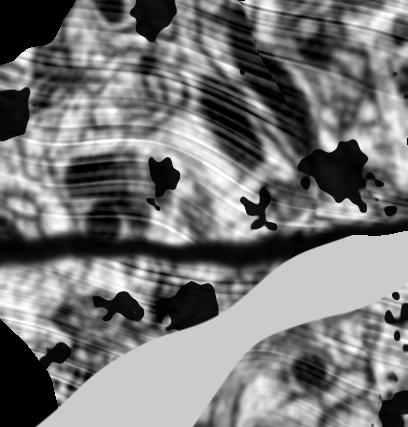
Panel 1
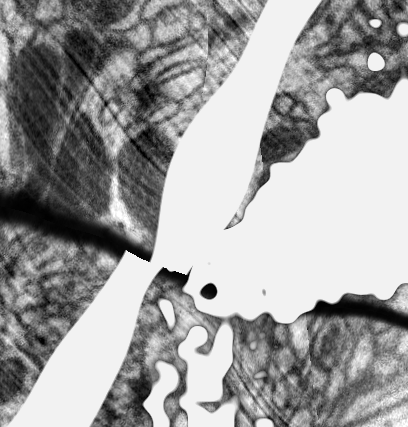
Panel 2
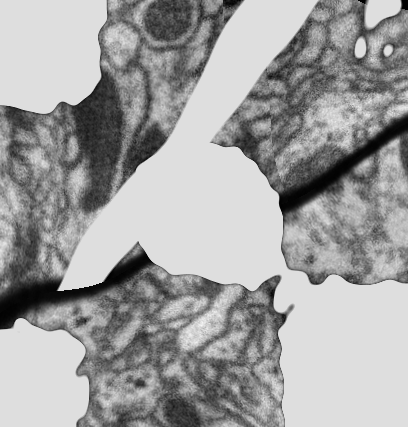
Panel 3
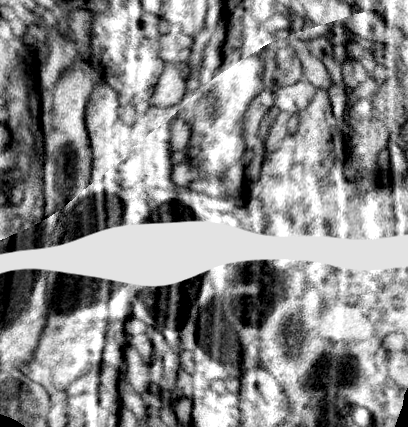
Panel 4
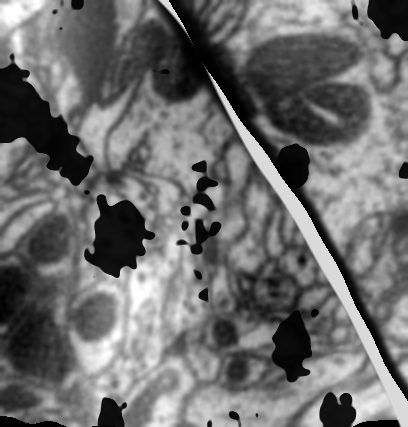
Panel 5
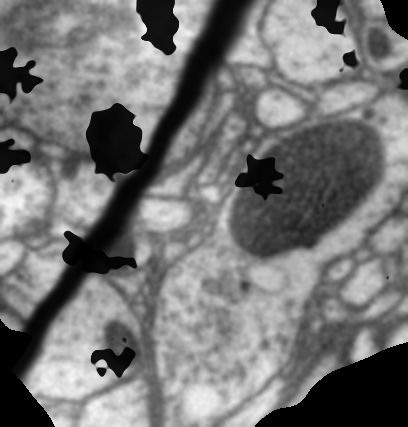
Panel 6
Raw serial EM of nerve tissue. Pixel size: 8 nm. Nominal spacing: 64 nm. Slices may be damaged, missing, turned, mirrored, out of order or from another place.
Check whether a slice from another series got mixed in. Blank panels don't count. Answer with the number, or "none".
6

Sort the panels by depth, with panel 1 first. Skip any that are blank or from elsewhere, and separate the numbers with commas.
1, 3, 5, 4, 2

